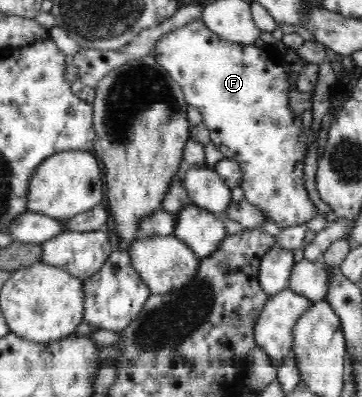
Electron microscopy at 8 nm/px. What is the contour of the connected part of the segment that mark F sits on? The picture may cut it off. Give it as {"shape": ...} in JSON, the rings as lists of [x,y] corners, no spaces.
{"shape":[[[192,20],[160,37],[149,54],[178,83],[184,100],[202,113],[211,142],[224,154],[224,158],[238,161],[242,169],[241,188],[250,204],[257,206],[267,220],[281,227],[300,225],[316,216],[316,206],[308,198],[302,180],[302,160],[310,134],[306,132],[304,136],[300,132],[300,120],[294,120],[290,114],[288,76],[280,64],[270,60],[268,50],[264,52],[262,47],[256,47],[253,43],[230,42],[208,29],[202,20]]]}

